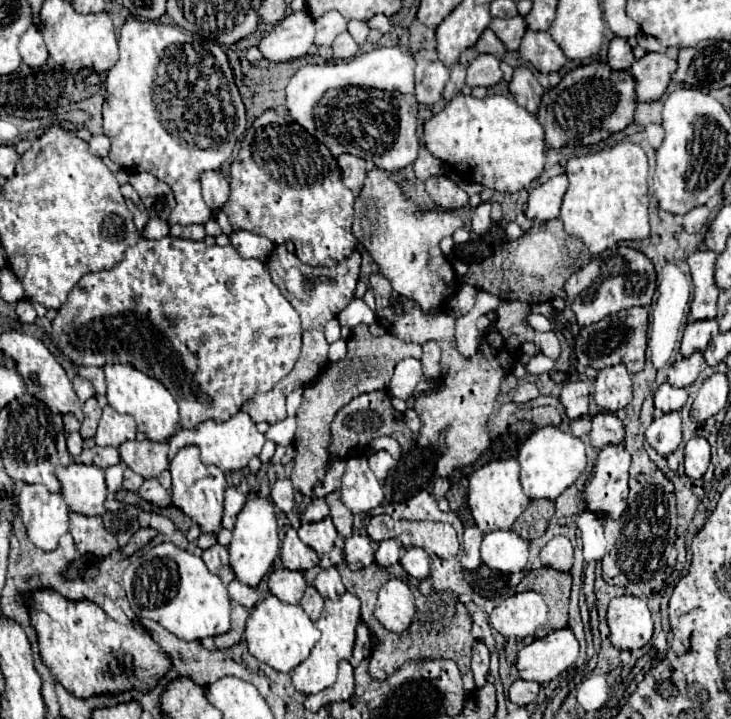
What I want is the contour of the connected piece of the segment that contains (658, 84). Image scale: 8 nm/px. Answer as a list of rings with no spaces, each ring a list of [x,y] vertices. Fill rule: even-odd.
[[[645,53],[643,59],[635,61],[629,71],[635,79],[637,101],[657,101],[671,83],[671,75],[675,73],[675,69],[677,63],[669,59],[665,53]]]

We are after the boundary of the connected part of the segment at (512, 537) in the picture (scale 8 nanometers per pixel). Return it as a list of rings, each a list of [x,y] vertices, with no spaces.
[[[493,531],[483,537],[481,559],[501,573],[517,573],[527,565],[529,543],[513,531]]]

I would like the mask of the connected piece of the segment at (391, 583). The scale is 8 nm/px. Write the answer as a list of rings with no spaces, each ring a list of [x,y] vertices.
[[[389,579],[381,589],[375,603],[377,621],[389,631],[405,631],[415,615],[413,593],[401,579]]]

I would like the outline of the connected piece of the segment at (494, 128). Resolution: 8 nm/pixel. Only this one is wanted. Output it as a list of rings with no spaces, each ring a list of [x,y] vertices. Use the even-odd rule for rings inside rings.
[[[463,93],[455,95],[443,111],[425,121],[423,145],[465,181],[507,193],[529,187],[541,175],[547,151],[545,131],[537,117],[505,95],[489,95],[483,99]],[[439,137],[445,141],[441,147]]]

